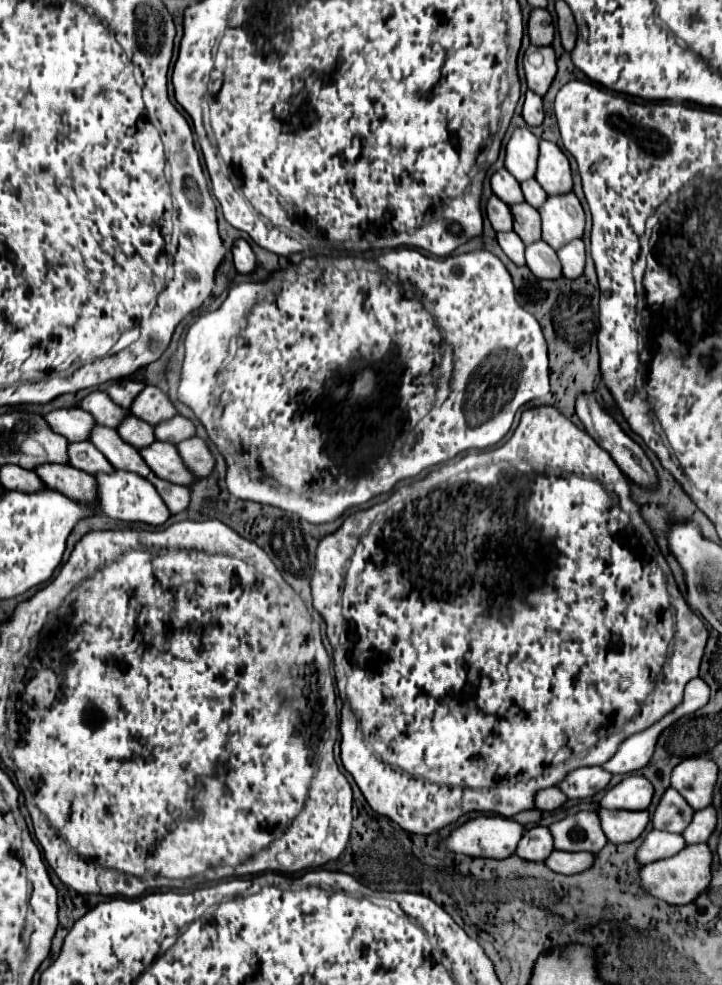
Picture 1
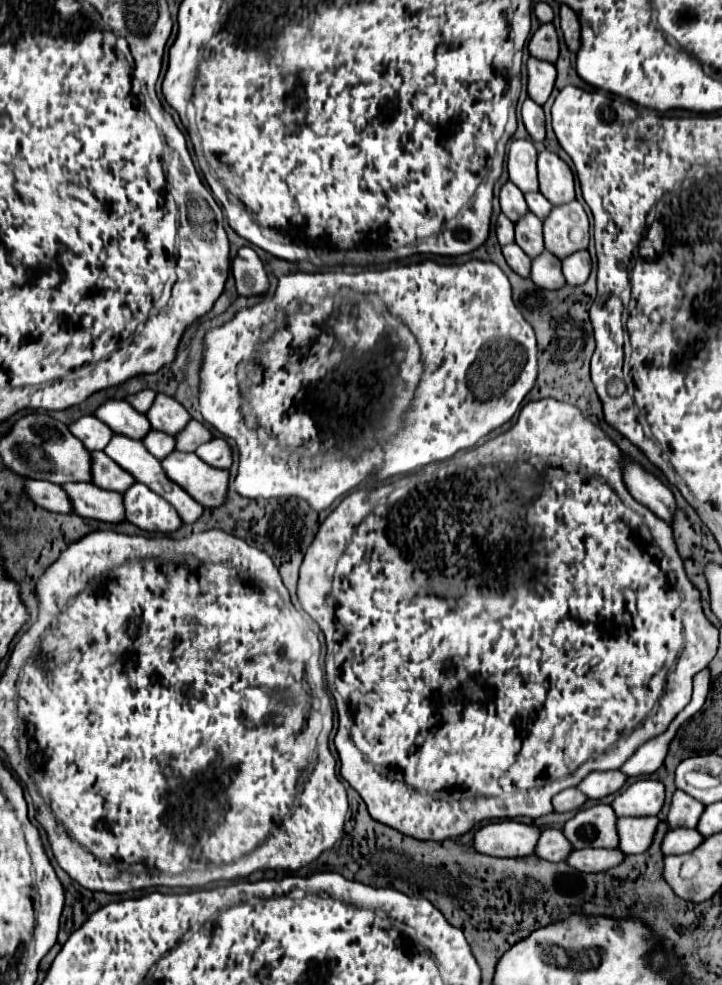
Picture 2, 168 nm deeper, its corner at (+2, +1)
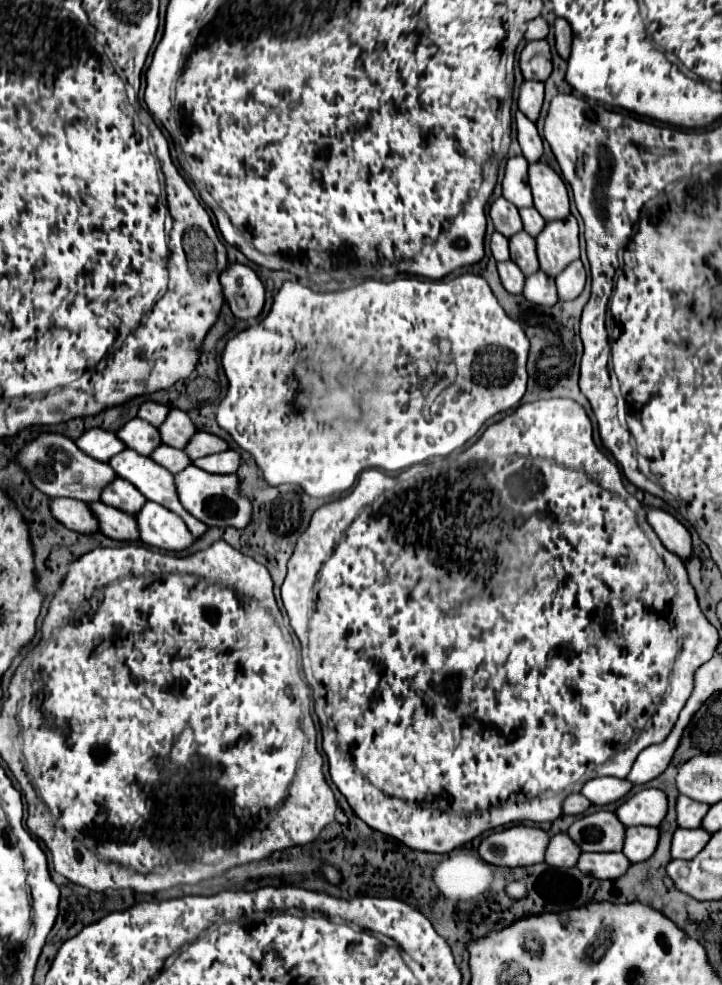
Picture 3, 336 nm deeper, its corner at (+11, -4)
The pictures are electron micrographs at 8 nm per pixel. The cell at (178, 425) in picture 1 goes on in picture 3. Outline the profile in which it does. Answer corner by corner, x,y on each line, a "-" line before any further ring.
196,431
190,439
190,443
186,443
184,453
194,461
202,455
210,455
210,453
220,453
228,449
228,443
216,435
210,435
206,431

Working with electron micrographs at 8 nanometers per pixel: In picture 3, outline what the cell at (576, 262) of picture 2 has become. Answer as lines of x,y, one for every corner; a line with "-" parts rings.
576,259
572,265
568,265
560,275
556,275
556,287
560,301
576,299
586,283
586,271
580,259

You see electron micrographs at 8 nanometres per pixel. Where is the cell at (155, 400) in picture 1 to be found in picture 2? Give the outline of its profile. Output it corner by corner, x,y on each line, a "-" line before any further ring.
157,394
151,410
147,412
147,418
153,430
159,430
171,436
177,436
191,420
189,412
175,398
167,394

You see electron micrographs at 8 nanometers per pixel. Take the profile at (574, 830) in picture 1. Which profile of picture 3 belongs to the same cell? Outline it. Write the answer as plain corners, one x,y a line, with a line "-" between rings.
610,811
584,815
568,827
568,837
582,851
620,851
624,843
624,825

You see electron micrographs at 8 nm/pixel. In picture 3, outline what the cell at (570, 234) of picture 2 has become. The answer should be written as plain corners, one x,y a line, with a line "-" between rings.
570,215
560,221
548,221
536,237
536,247
540,269
550,277
556,277
568,263
580,257
576,217

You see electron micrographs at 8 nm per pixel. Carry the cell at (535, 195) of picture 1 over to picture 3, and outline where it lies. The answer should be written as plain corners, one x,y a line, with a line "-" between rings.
534,207
520,209
520,217
522,217
522,223
524,223
524,231
528,231
532,237
536,237
544,229
546,221

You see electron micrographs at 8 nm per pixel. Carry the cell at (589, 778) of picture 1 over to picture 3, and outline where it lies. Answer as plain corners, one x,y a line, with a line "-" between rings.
598,777
590,779
582,787
582,795
590,799
594,805
608,805
612,801
622,799
628,791
632,789
632,783
628,779
618,779
618,777

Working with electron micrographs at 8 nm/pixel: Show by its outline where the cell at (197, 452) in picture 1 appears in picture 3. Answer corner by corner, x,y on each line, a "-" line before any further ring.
222,451
222,453
212,453
206,457
200,457
194,461
196,467
208,471
208,473
236,473
240,465
240,455
236,451

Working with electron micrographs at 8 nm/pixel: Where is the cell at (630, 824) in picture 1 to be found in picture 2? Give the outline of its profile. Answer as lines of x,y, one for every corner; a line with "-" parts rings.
643,816
643,818
619,818
619,850
625,854
641,854
645,852
655,836
659,818

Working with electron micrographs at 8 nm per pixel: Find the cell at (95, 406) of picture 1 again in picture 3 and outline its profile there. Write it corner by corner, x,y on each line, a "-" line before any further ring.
132,419
126,425
122,425
116,431
116,437
120,441
124,441
124,445
128,449
138,451
140,455
150,455
162,441
160,441
160,433
154,425
142,421
142,419

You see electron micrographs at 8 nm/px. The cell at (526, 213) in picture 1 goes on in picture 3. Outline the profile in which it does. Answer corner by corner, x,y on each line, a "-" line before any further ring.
518,231
510,237
510,259
522,269
524,275
532,275
538,271
536,243
526,231

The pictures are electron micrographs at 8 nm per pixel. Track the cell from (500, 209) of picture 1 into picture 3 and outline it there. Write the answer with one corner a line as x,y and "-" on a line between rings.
498,231
492,233
490,237
490,251
494,255
496,261
508,261
508,239
504,235
500,235

